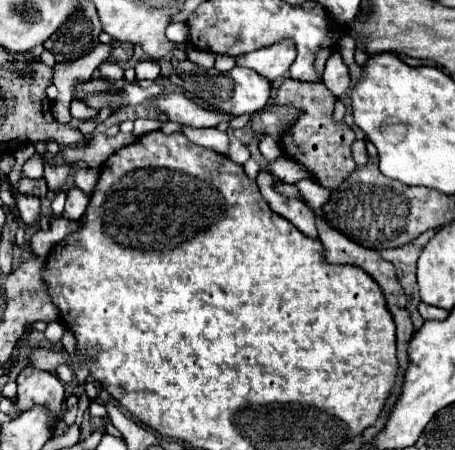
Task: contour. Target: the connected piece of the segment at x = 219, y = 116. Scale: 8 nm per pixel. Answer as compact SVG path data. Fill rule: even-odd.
M179 93L163 95L157 101L153 101L151 105L157 111L161 111L163 115L167 115L169 121L175 121L175 123L181 123L181 125L189 125L189 127L195 127L195 129L217 127L217 125L229 123L233 119L233 115L225 115L221 111L205 109L199 103L195 103L189 97L179 95Z

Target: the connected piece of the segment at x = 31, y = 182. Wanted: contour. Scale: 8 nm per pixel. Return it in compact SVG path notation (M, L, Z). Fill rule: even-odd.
M21 175L21 179L19 179L19 183L13 187L10 181L8 180L9 187L11 191L13 189L17 189L19 193L25 193L25 195L35 195L35 197L43 197L43 195L47 195L47 183L45 183L45 179L43 177L39 177L39 179L27 179L25 175Z

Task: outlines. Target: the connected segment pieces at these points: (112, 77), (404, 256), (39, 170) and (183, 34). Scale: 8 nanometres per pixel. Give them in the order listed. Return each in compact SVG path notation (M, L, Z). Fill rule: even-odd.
M109 61L101 63L101 65L99 65L99 73L101 73L103 79L109 79L109 81L123 81L123 69L121 69L119 65L115 65L115 63L109 63Z
M431 229L423 235L419 235L413 243L407 243L405 247L399 247L399 249L387 249L381 253L383 259L391 261L395 265L395 271L397 271L397 279L407 295L407 311L411 315L411 321L415 325L415 331L421 329L421 325L425 323L417 311L417 305L419 305L419 287L417 287L417 281L415 281L415 263L423 251L423 247L429 243L429 239L437 233L437 229Z
M36 152L35 155L23 165L23 173L27 173L27 175L43 175L43 155L45 155L45 153Z
M171 23L167 27L165 35L173 43L187 43L187 39L189 39L189 27L185 23Z

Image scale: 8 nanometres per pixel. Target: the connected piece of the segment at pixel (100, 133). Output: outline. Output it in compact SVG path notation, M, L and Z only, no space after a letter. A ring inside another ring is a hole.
M97 129L89 143L85 147L65 147L55 155L45 155L45 163L69 163L73 165L75 161L83 161L91 169L99 169L115 151L119 151L123 145L131 145L139 139L141 135L135 133L117 133L115 137L107 137L103 129Z

